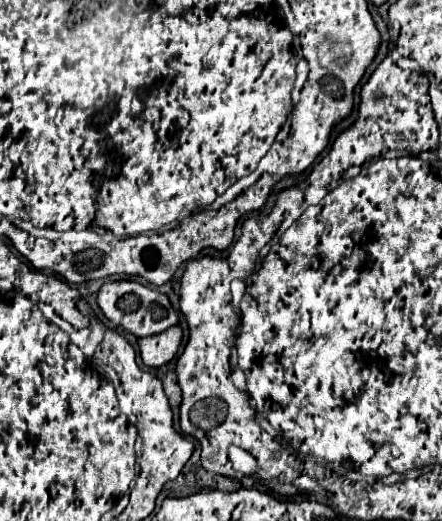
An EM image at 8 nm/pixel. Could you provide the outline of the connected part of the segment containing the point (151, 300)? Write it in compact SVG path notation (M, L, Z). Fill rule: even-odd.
M108 281L102 285L100 293L98 293L98 305L102 309L102 313L118 327L122 327L124 331L136 335L136 337L150 337L150 335L158 335L162 331L166 331L168 327L178 325L178 311L172 307L170 299L148 287L142 285L138 281ZM120 301L122 301L122 309L120 309Z

